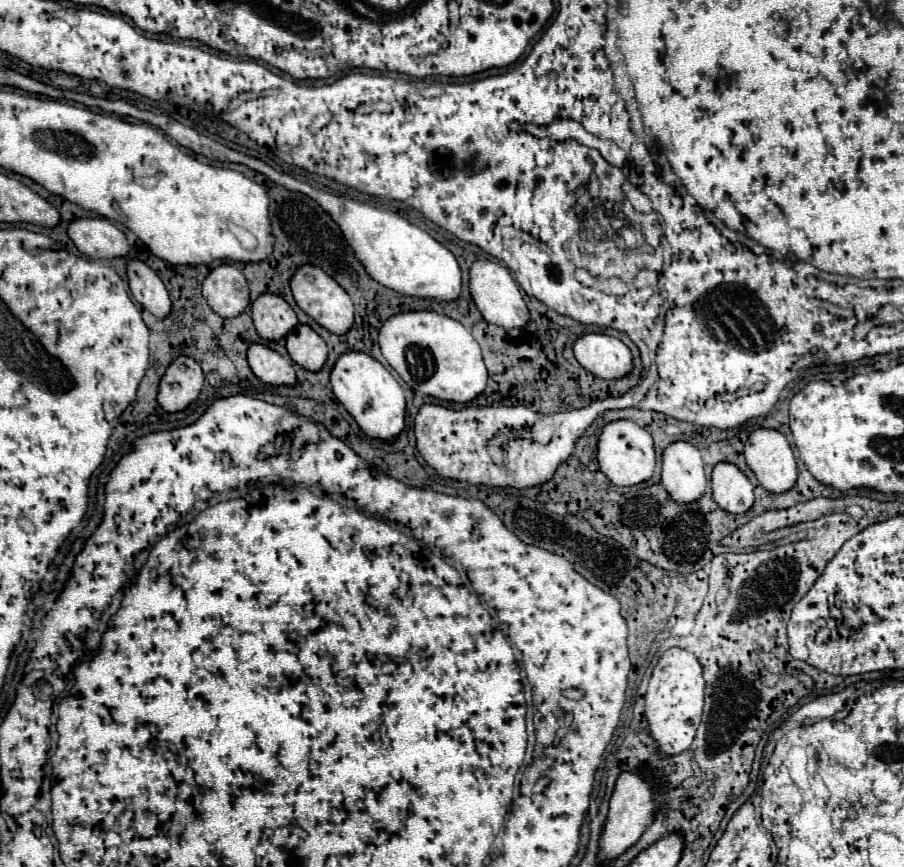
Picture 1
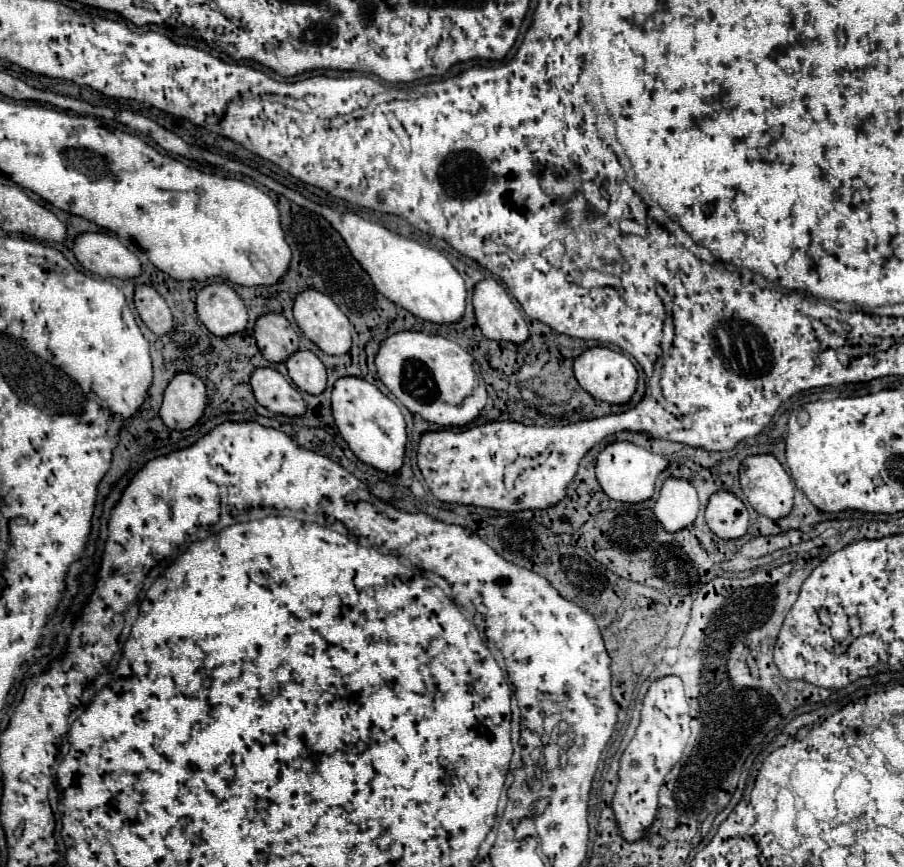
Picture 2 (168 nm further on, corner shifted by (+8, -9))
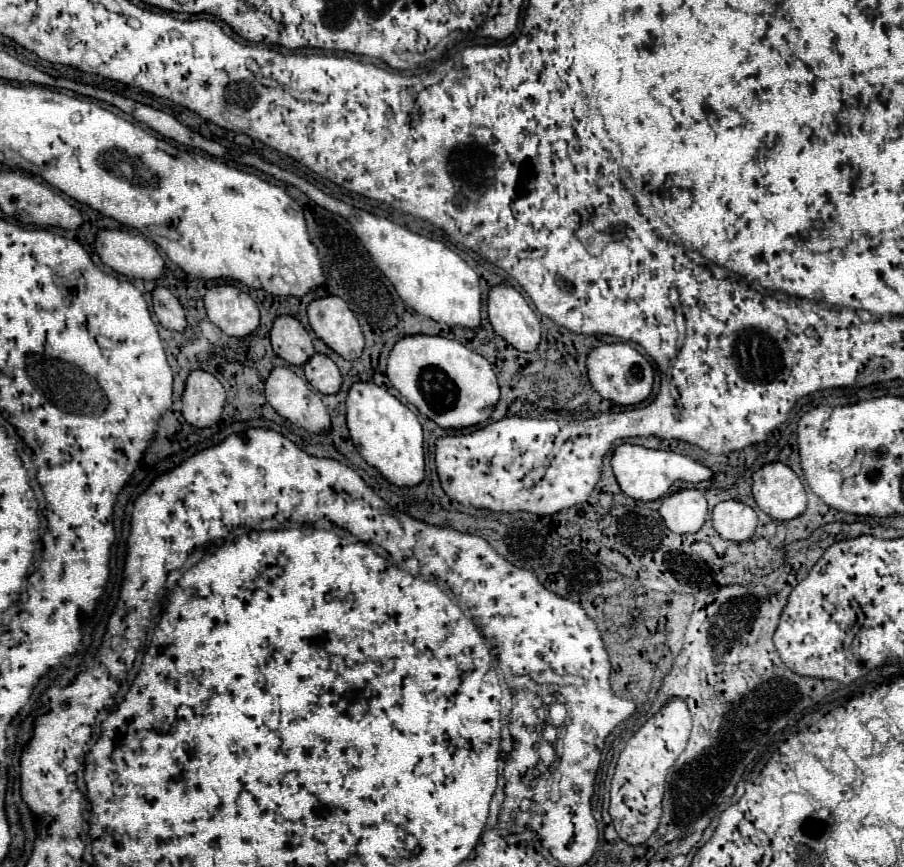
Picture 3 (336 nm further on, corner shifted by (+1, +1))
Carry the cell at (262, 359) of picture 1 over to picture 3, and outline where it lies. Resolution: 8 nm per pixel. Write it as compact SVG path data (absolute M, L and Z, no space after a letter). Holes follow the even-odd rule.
M284 366L274 368L270 372L270 376L266 378L266 390L264 390L264 394L266 394L268 404L280 416L284 416L292 424L296 424L302 432L316 434L316 432L322 432L322 430L330 428L330 416L326 412L326 406L322 404L320 396L312 388L308 388L308 384L298 374L294 374L290 368L284 368Z

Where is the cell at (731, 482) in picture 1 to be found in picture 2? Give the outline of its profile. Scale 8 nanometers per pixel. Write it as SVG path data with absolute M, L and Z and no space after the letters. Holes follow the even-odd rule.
M725 490L711 496L705 510L705 520L711 532L723 540L741 538L749 528L749 514L745 504Z

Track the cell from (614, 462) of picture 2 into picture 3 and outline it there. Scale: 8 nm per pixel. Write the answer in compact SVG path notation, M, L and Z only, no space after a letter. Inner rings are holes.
M628 442L614 448L610 464L612 464L614 476L616 476L622 492L636 500L656 500L656 498L664 496L676 480L702 482L702 480L710 480L714 476L712 470L708 470L700 462L694 462L692 458L682 456L678 452L650 450L650 448L644 448L638 444L628 444Z

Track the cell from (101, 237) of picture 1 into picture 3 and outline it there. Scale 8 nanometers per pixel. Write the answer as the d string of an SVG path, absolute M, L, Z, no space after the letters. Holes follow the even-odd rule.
M102 228L94 242L100 260L118 274L142 280L156 280L164 274L164 260L158 250L140 234Z

